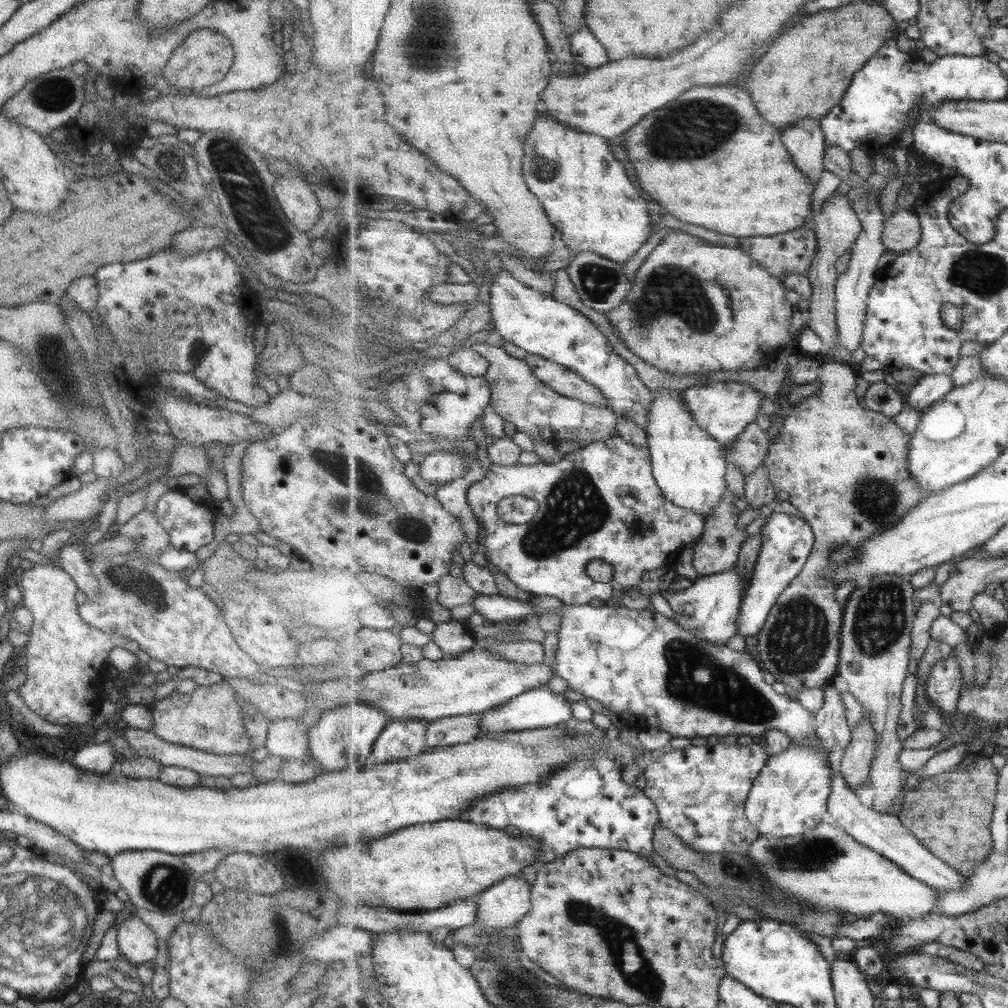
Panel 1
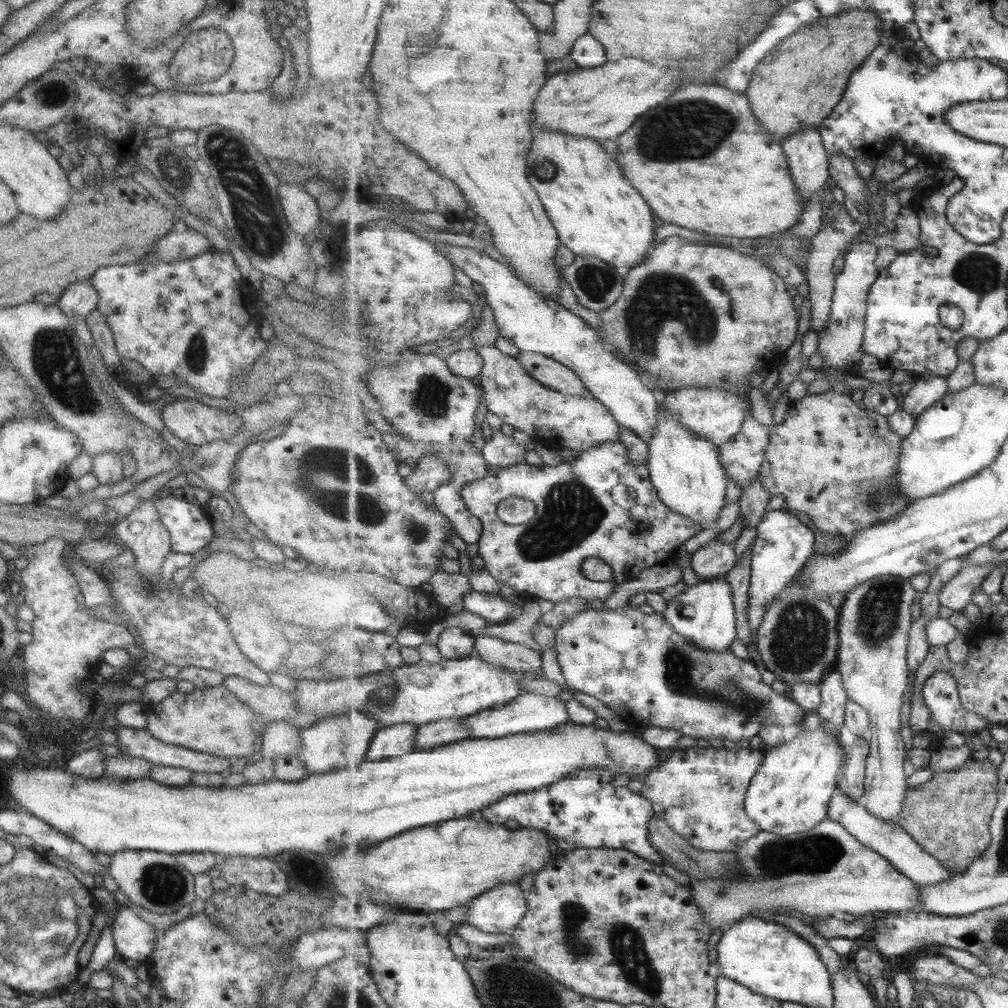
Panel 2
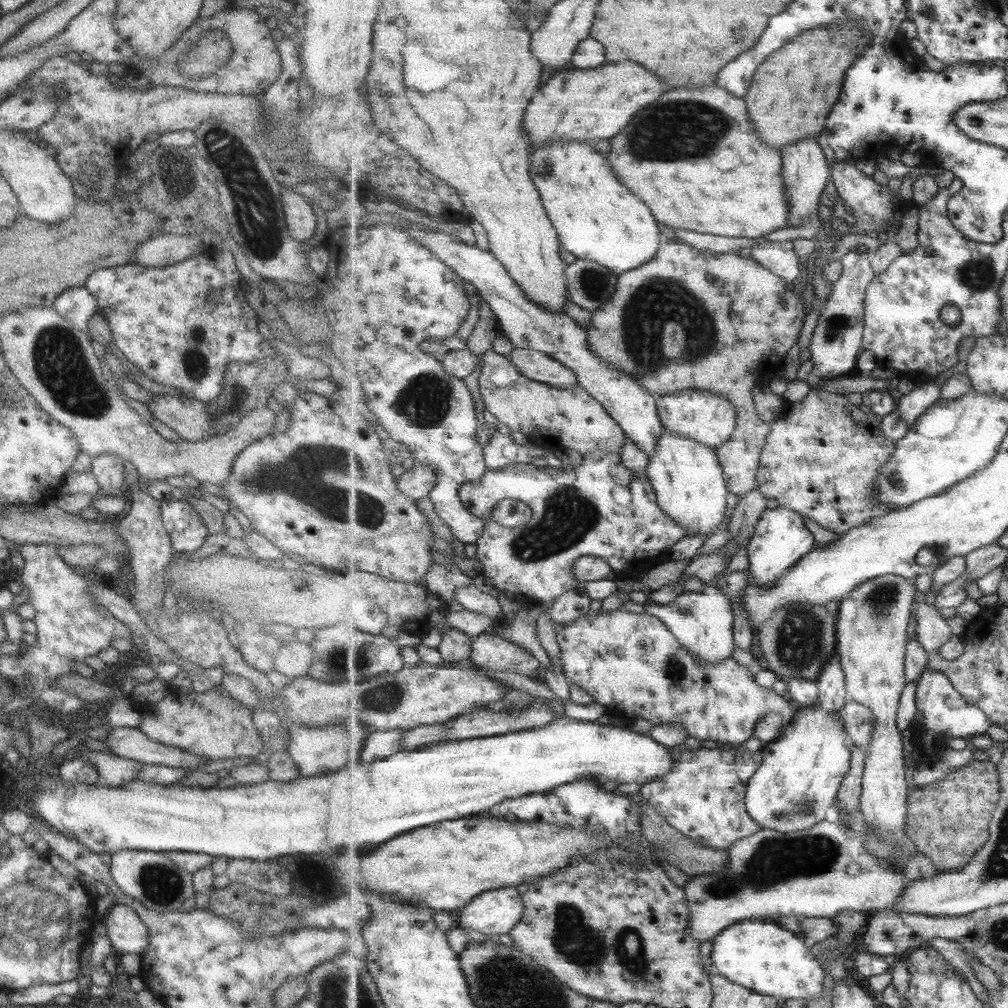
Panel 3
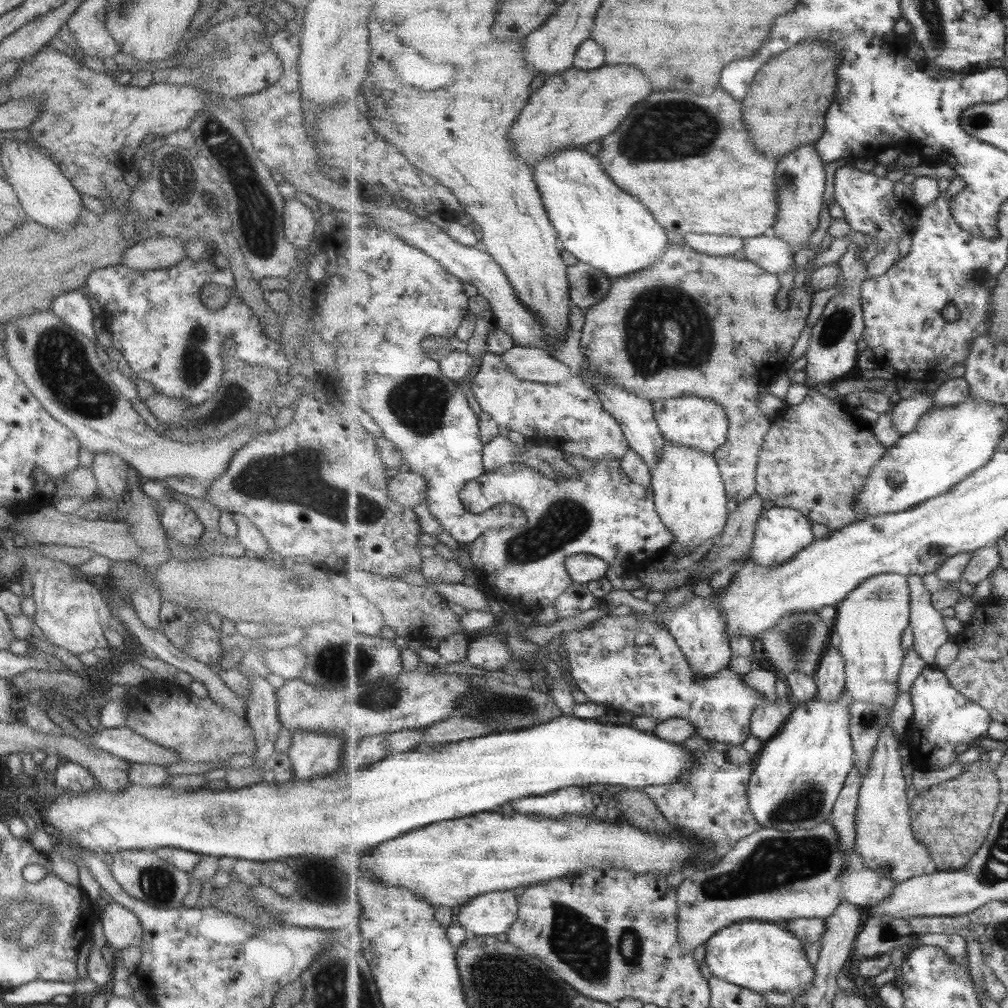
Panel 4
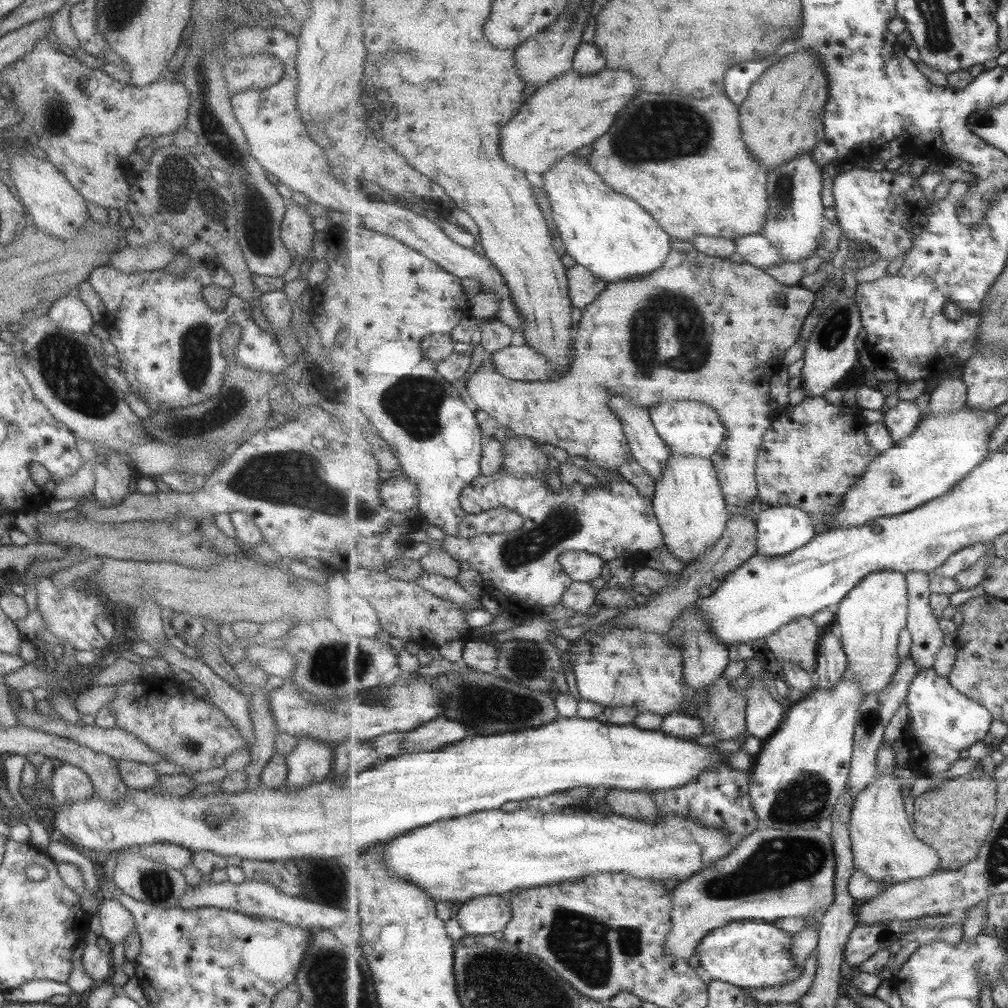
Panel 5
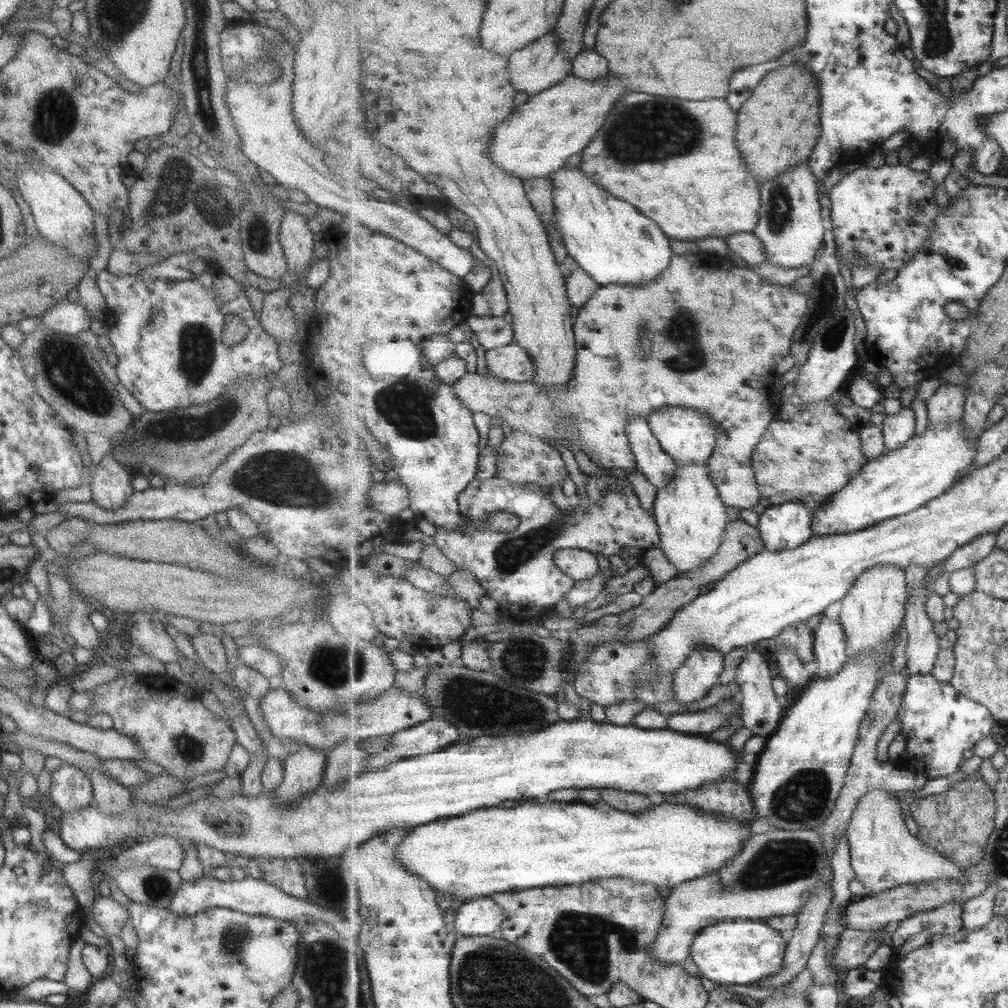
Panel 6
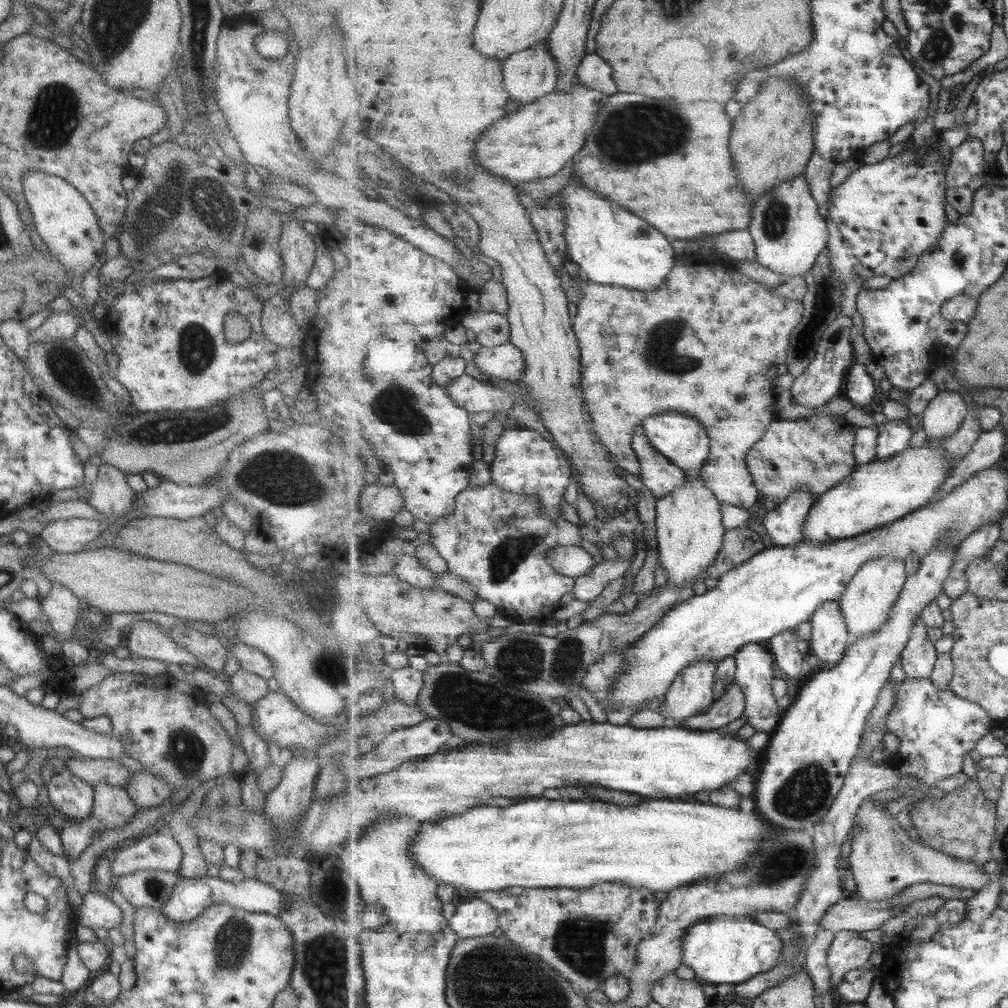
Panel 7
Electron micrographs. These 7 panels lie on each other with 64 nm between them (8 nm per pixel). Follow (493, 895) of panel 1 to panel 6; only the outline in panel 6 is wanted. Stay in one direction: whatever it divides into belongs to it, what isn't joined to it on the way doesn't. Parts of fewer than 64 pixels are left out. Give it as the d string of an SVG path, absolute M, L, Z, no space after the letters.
M481 897L463 902L457 909L455 927L458 936L489 936L489 934L499 934L505 920L507 915L495 899Z

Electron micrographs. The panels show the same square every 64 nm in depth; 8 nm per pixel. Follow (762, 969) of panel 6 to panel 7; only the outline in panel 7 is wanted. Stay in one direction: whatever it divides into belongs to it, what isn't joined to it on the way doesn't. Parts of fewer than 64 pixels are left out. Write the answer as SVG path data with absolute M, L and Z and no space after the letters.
M711 916L709 920L697 922L687 930L684 945L684 964L695 973L696 979L702 983L737 984L770 972L779 964L786 945L776 930L748 916Z

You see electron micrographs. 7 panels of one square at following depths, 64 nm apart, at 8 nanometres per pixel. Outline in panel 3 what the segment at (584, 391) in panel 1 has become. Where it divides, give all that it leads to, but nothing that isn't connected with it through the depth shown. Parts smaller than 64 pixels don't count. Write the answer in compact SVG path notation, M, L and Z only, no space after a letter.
M515 348L507 357L517 365L519 373L531 380L572 391L579 383L577 375L570 368L543 352Z

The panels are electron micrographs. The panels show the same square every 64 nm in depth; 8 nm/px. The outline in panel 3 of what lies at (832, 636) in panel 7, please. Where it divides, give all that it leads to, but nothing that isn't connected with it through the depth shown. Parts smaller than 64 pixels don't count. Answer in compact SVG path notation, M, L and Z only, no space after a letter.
M835 654L827 660L823 671L817 679L819 700L829 714L843 712L846 702L850 699L846 692L846 674L841 664L841 658Z

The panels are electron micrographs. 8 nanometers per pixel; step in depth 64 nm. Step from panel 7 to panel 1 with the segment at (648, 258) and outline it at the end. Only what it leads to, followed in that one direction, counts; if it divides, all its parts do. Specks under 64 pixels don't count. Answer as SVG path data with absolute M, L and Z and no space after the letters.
M541 114L535 127L527 135L525 152L525 180L531 192L538 196L547 216L550 217L554 228L560 232L568 248L577 252L591 251L623 265L647 242L647 236L653 231L653 222L656 219L654 210L633 186L625 166L615 158L611 141L607 138L574 130L553 116Z

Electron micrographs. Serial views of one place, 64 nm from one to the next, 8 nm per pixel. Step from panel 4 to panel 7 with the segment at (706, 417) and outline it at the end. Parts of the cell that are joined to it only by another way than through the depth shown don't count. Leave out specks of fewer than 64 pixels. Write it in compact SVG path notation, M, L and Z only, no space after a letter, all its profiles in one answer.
M677 411L660 415L653 415L643 422L643 429L659 453L663 453L675 465L679 465L686 472L699 472L709 459L711 452L711 437L707 427L695 417L687 416Z

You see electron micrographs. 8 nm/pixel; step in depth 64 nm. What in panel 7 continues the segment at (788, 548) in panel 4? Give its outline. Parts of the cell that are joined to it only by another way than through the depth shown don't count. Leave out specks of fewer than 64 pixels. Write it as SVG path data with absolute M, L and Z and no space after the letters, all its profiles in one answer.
M808 491L794 493L785 503L771 505L763 523L772 547L787 547L804 540L804 525L815 502Z

